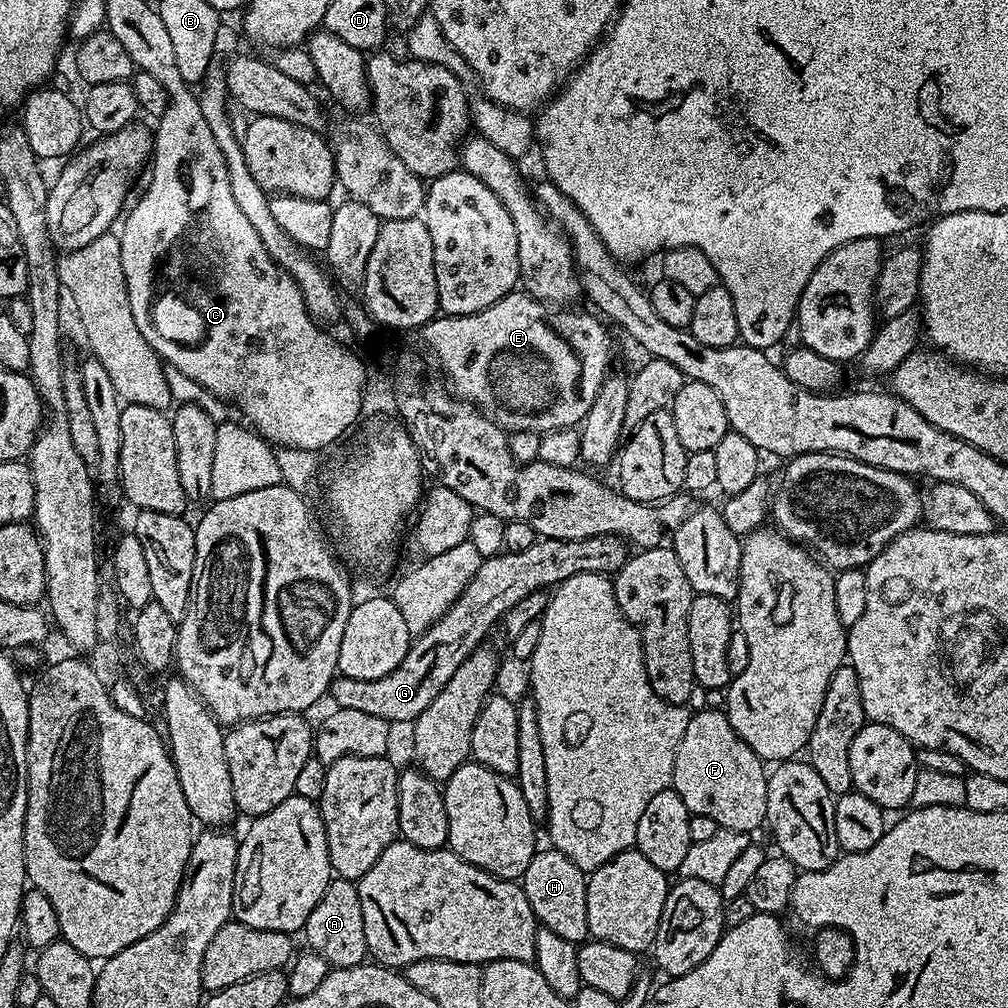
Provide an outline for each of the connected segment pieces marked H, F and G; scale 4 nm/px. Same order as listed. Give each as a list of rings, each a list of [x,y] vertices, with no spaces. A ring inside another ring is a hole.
[[[548,846],[546,850],[538,850],[530,858],[530,866],[526,866],[522,877],[522,887],[526,894],[526,902],[530,902],[530,910],[534,910],[539,927],[554,930],[566,942],[581,945],[589,939],[588,919],[586,918],[586,890],[588,876],[566,854],[557,852]]]
[[[708,706],[692,712],[690,722],[686,726],[686,734],[682,734],[682,742],[678,742],[678,750],[674,754],[674,774],[670,785],[671,791],[676,792],[682,802],[686,802],[691,815],[714,818],[717,829],[729,828],[749,834],[755,833],[755,828],[759,824],[763,825],[766,820],[768,777],[765,761],[761,760],[758,754],[754,754],[754,750],[750,750],[746,742],[742,742],[734,726],[730,726],[727,711],[715,712]]]
[[[595,536],[581,540],[546,540],[537,538],[534,546],[517,552],[504,552],[499,556],[481,559],[478,570],[462,594],[448,607],[422,635],[415,637],[408,647],[406,658],[398,662],[390,674],[377,680],[359,680],[337,675],[330,689],[330,700],[336,708],[359,710],[374,714],[389,722],[408,720],[415,722],[422,710],[442,694],[442,686],[450,682],[454,670],[481,644],[488,631],[495,629],[500,619],[526,594],[551,589],[574,574],[603,572],[615,574],[628,560],[630,548],[618,536]]]

